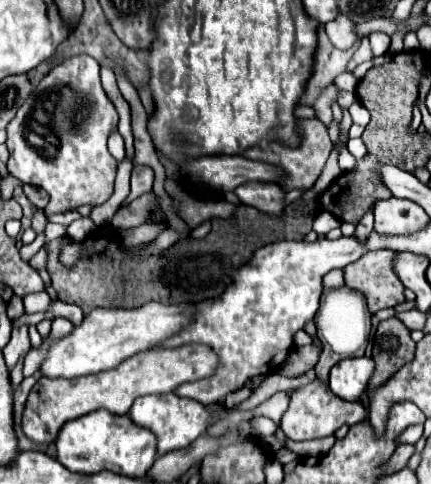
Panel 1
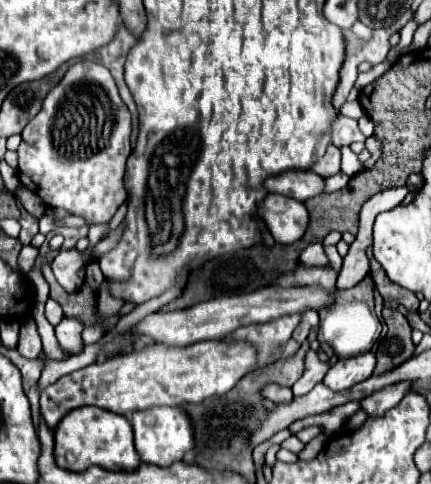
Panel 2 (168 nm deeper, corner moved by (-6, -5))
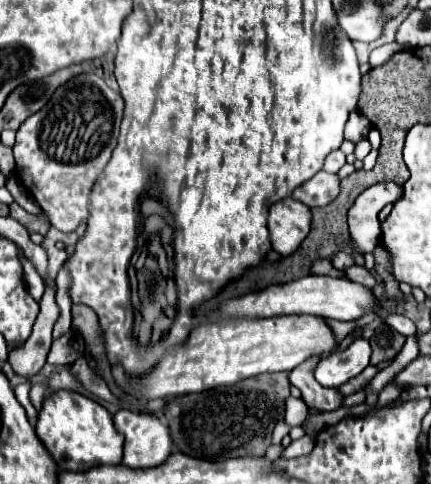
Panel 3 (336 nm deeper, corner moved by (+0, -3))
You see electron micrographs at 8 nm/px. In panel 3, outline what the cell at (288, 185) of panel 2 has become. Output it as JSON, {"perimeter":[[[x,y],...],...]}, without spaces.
{"perimeter":[[[321,170],[311,180],[301,184],[299,188],[295,188],[293,198],[297,198],[299,202],[307,204],[309,208],[313,208],[313,206],[331,204],[339,196],[339,192],[341,192],[339,176]]]}

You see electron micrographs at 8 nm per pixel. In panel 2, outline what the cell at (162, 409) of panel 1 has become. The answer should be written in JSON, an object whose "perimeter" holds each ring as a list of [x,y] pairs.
{"perimeter":[[[153,406],[151,410],[141,410],[131,416],[133,432],[135,432],[135,448],[143,462],[157,466],[171,466],[173,462],[183,460],[187,452],[195,448],[195,432],[193,422],[187,410],[179,406]]]}

